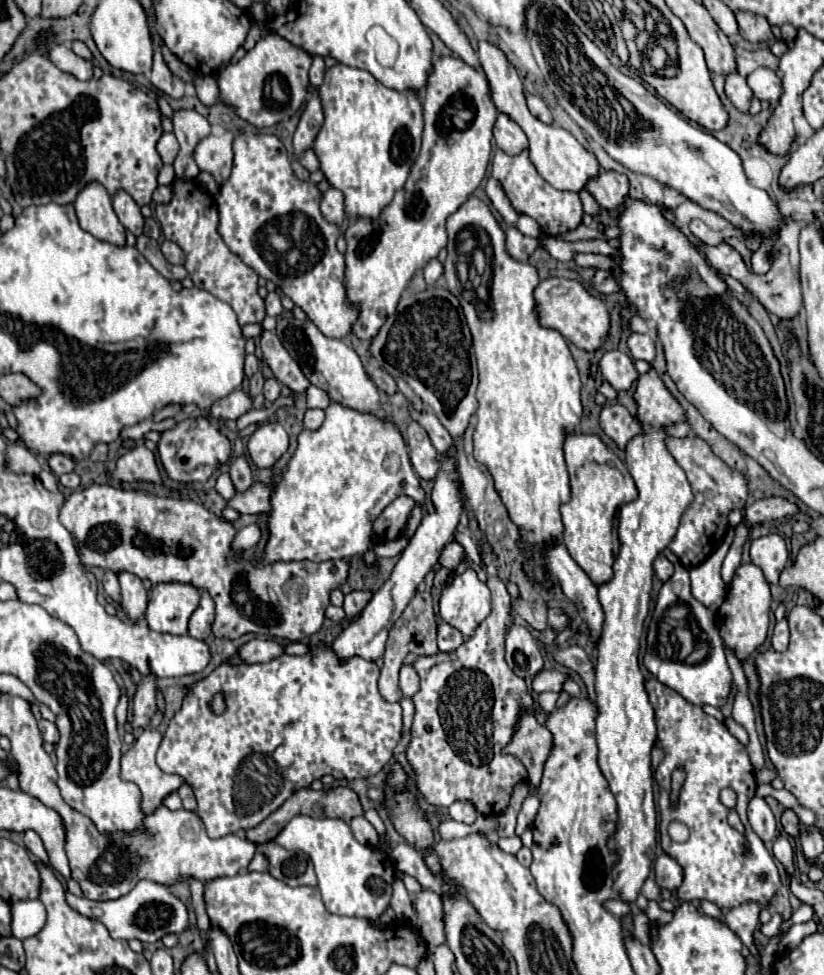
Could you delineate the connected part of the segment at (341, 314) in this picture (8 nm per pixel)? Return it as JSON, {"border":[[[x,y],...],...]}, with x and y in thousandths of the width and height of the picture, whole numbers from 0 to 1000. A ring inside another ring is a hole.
{"border":[[[291,137],[284,144],[284,170],[279,183],[267,191],[265,213],[265,240],[272,244],[274,252],[294,265],[316,285],[333,289],[342,302],[347,302],[359,314],[364,314],[371,324],[400,347],[417,347],[427,332],[432,330],[434,316],[422,312],[417,297],[417,263],[408,256],[408,246],[413,234],[398,230],[388,219],[391,199],[376,187],[364,187],[347,160],[347,152],[333,137]]]}

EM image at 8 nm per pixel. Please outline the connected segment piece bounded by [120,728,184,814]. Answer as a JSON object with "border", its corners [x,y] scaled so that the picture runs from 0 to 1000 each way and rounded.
{"border":[[[175,747],[175,751],[163,759],[160,767],[148,773],[148,779],[146,779],[146,798],[153,800],[153,802],[163,802],[167,808],[170,808],[170,814],[172,814],[172,823],[170,823],[170,829],[175,835],[180,833],[187,833],[189,827],[197,825],[199,816],[204,816],[206,812],[216,810],[221,804],[223,804],[223,798],[216,796],[216,794],[201,794],[192,788],[189,784],[189,769],[197,761],[197,753],[189,749],[189,747]]]}

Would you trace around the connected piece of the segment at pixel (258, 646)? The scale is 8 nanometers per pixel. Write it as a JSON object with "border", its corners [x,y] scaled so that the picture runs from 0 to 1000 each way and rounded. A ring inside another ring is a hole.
{"border":[[[308,654],[294,665],[289,665],[286,673],[282,675],[284,681],[289,679],[328,679],[330,675],[337,675],[345,671],[345,663],[337,661],[335,656],[320,656],[320,654]]]}

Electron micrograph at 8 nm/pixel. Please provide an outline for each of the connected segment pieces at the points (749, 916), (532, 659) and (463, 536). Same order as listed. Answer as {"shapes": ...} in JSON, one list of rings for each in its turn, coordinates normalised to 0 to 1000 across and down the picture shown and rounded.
{"shapes":[[[[908,925],[908,927],[900,927],[896,931],[888,931],[879,937],[879,946],[881,950],[893,956],[898,960],[898,964],[908,970],[908,974],[920,983],[920,974],[915,970],[914,957],[920,950],[920,937],[922,937],[925,929],[922,927],[915,927],[915,925]]],[[[619,642],[614,652],[614,679],[626,693],[641,699],[658,687],[658,669],[636,642]]],[[[551,546],[551,554],[566,564],[566,568],[570,570],[570,574],[580,581],[585,581],[585,574],[583,574],[583,566],[578,566],[578,554],[573,554],[570,548],[566,546]]]]}

